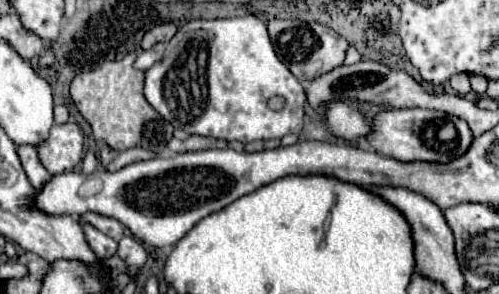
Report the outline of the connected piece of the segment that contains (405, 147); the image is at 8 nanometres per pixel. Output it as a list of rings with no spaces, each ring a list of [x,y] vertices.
[[[398,108],[398,110],[380,110],[370,120],[370,132],[366,142],[382,156],[392,156],[402,162],[412,160],[430,160],[430,162],[448,162],[464,154],[474,140],[468,124],[460,118],[424,108]]]

